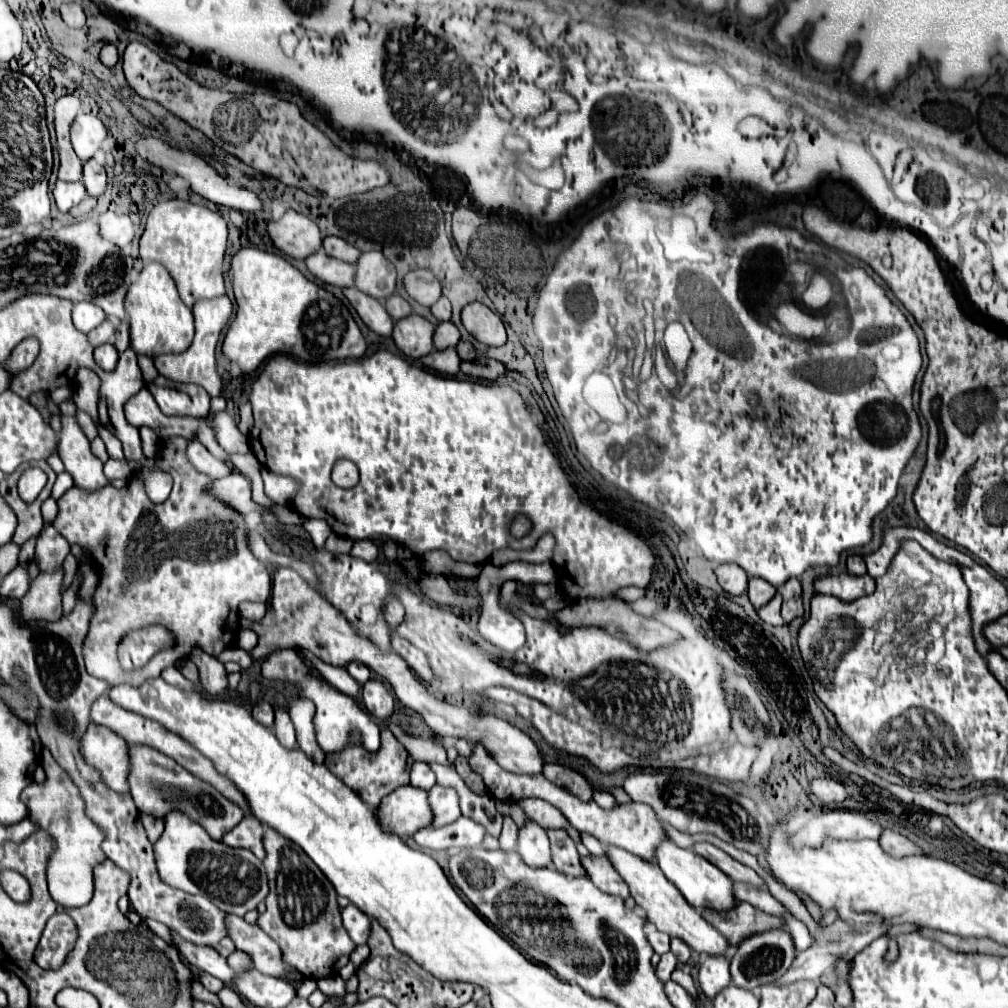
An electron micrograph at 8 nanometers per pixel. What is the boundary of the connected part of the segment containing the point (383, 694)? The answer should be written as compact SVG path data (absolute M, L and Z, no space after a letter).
M378 680L366 682L364 690L362 690L362 698L364 698L366 710L378 722L386 722L392 716L392 712L394 712L394 700L392 700L390 692L386 690L386 686L382 682L378 682Z

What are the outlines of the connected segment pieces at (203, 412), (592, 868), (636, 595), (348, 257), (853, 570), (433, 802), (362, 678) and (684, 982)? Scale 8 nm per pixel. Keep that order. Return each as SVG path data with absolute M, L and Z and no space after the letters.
M158 376L148 384L148 390L166 416L208 416L210 412L210 396L202 386L180 384Z
M590 856L590 858L582 858L582 864L588 870L588 876L596 888L600 888L606 894L620 896L622 900L630 898L630 888L626 886L626 882L620 878L620 874L612 868L612 864L606 858Z
M631 586L625 588L625 590L620 589L617 592L616 597L623 599L627 603L633 603L635 600L644 597L645 593L646 589Z
M326 236L326 238L322 240L322 248L324 248L324 252L326 252L328 256L338 258L338 260L342 260L342 262L354 264L356 258L360 258L360 250L354 248L352 244L348 244L348 242L344 242L344 240L338 238L338 236Z
M856 554L848 556L848 560L846 560L846 568L848 568L848 572L850 572L850 574L856 574L856 576L866 574L864 560L862 560L862 556L856 556Z
M438 784L432 786L428 790L428 804L430 804L432 814L434 814L434 820L430 824L432 828L446 826L462 816L460 806L458 806L458 794L454 788L444 788Z
M350 662L348 666L346 666L346 670L358 680L358 682L366 682L368 678L370 678L370 670L364 666L364 664L358 664L358 662Z
M676 968L674 972L672 972L672 980L676 980L690 996L694 996L696 998L696 986L694 986L694 982L692 982L692 976L688 974L688 972L684 972L684 970L680 970L680 968Z

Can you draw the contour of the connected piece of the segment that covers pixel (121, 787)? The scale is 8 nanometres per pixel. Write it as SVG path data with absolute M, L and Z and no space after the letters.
M90 722L82 738L84 760L96 766L106 786L114 792L128 792L128 744L106 726Z

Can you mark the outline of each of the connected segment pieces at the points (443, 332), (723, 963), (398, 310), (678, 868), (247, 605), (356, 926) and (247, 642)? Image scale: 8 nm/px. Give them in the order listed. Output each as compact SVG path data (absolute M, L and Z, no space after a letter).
M440 322L434 332L434 348L444 350L448 346L456 346L460 340L460 332L452 322Z
M708 956L700 966L698 982L706 998L714 1000L714 996L730 984L730 962L728 958L712 958Z
M398 294L388 296L386 302L384 302L384 306L386 306L386 310L388 310L388 314L390 314L392 320L398 320L398 318L404 318L404 316L410 314L410 304L404 298L400 298Z
M664 842L656 852L656 860L658 860L658 866L664 872L664 876L682 892L682 896L694 908L700 908L700 910L712 908L712 910L728 912L728 910L732 910L732 906L738 904L734 890L732 890L732 880L720 868L710 864L706 858L694 854L692 850L684 850L684 848L676 846L674 842Z
M242 602L240 604L240 616L250 622L260 622L266 614L266 604L260 602Z
M348 904L344 910L342 910L342 922L344 922L344 928L348 930L350 938L356 942L356 944L366 944L368 942L368 936L370 936L370 918L364 916L364 912L360 912L356 906Z
M242 628L238 634L238 646L244 650L252 650L258 644L258 634L250 628Z

